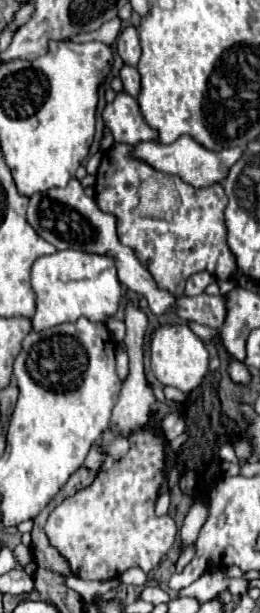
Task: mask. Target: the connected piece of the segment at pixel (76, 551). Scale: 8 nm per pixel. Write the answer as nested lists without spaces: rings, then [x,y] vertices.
[[[140,428],[122,438],[110,430],[104,434],[102,446],[108,458],[92,486],[58,504],[46,522],[50,544],[68,560],[72,574],[82,580],[114,578],[132,566],[150,572],[176,536],[170,516],[154,516],[156,492],[164,480],[164,442],[158,432]]]

